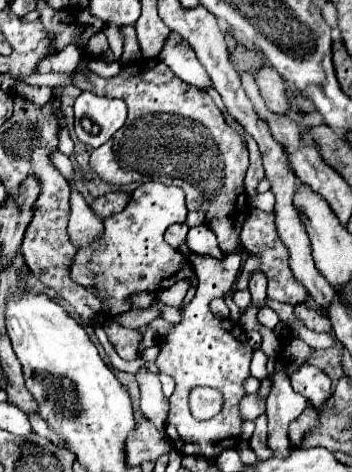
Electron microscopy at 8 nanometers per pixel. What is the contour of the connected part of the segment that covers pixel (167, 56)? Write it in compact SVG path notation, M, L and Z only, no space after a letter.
M178 33L170 35L168 43L160 51L160 61L166 63L176 73L176 77L190 85L196 85L198 89L206 89L212 85L202 63L196 59L196 53Z

